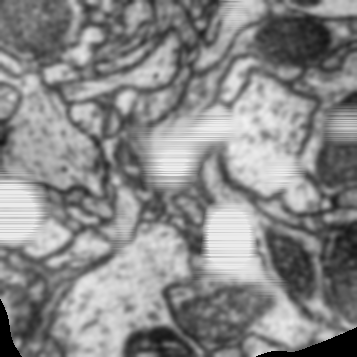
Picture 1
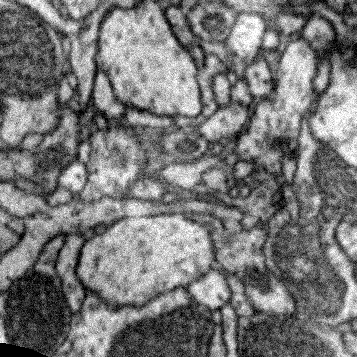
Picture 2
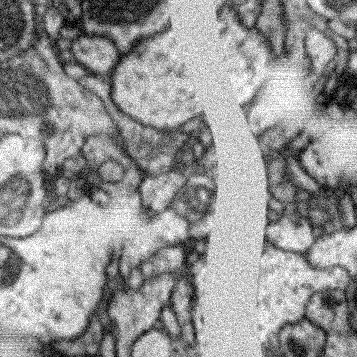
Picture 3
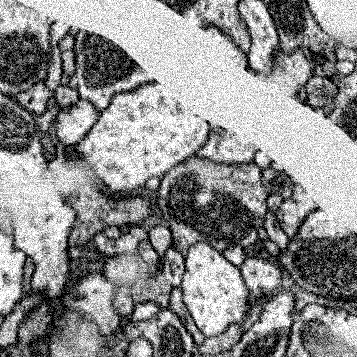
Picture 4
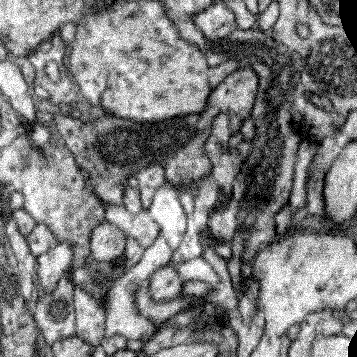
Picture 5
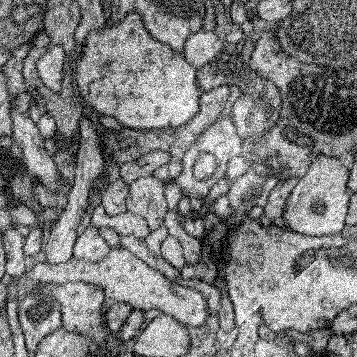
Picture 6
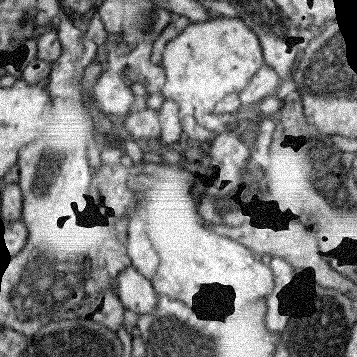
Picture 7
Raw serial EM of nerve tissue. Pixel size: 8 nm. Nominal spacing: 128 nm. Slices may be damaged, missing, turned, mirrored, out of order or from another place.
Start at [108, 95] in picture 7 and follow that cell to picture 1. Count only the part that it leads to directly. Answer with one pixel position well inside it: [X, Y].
[89, 248]

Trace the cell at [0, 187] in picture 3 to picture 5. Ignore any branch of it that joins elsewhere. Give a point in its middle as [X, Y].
[345, 180]

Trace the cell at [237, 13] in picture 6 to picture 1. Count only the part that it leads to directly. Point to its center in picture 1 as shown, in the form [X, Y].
[338, 218]

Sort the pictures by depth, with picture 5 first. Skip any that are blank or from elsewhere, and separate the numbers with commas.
5, 6, 3, 1, 2, 7, 4

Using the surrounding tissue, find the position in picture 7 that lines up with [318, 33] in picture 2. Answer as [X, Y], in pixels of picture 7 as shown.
[80, 45]

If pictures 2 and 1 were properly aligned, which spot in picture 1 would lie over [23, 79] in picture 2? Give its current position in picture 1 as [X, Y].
[67, 24]

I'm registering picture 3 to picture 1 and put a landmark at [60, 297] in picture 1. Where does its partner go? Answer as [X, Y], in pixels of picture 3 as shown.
[78, 338]

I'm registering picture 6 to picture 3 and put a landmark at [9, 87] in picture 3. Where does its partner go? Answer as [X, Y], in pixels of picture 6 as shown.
[315, 98]

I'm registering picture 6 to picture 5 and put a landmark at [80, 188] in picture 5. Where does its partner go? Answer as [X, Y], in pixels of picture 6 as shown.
[68, 197]

